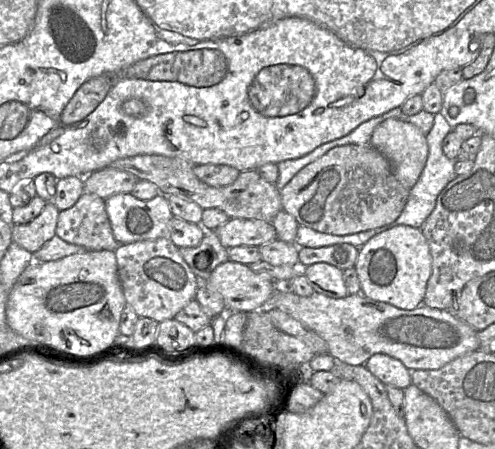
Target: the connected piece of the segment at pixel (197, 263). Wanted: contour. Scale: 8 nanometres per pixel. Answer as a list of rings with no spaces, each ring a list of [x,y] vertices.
[[[207,231],[198,246],[180,247],[179,251],[200,281],[206,281],[219,264],[229,260],[228,249],[221,244],[215,231]]]

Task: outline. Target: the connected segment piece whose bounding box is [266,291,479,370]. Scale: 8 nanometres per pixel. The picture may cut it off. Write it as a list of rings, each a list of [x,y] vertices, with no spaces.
[[[274,291],[266,308],[277,308],[315,331],[328,345],[336,361],[365,365],[374,354],[385,354],[400,360],[408,369],[437,370],[479,349],[477,331],[449,310],[419,306],[404,310],[376,301],[362,293],[334,299],[314,291],[309,297]]]

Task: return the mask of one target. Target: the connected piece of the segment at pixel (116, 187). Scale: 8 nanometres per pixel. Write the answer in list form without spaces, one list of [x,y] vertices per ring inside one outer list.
[[[105,167],[84,177],[84,189],[105,200],[114,194],[130,193],[138,180],[130,172]]]

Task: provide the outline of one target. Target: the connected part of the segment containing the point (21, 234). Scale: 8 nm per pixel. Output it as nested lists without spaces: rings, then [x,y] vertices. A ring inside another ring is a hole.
[[[47,201],[40,214],[27,224],[14,224],[12,240],[30,253],[37,252],[56,235],[59,210],[52,201]]]

